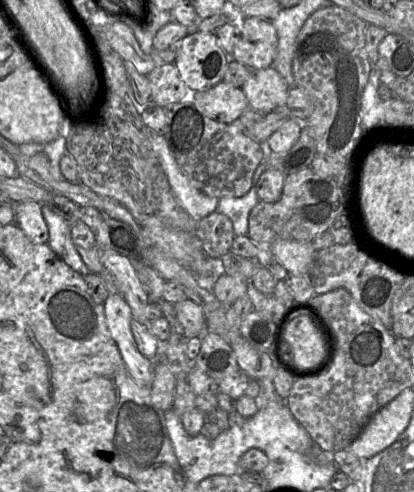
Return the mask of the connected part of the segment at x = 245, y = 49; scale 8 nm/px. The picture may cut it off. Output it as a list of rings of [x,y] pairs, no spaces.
[[[245,17],[232,59],[248,69],[271,67],[277,50],[276,31],[269,20]]]

